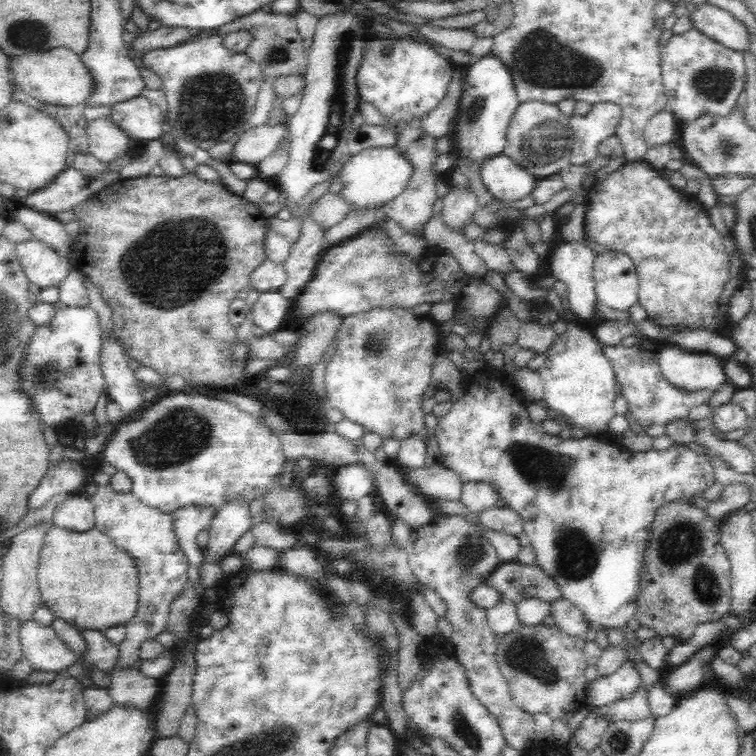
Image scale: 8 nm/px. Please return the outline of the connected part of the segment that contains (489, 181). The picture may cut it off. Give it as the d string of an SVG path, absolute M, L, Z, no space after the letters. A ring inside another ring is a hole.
M504 153L484 160L480 169L485 187L493 194L493 198L502 202L526 198L538 181L537 177Z

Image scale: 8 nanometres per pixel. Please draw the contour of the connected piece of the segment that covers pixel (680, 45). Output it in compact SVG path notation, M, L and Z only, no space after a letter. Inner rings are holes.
M694 27L684 34L672 35L668 43L661 47L660 66L667 108L674 114L679 123L692 122L706 114L728 117L735 110L740 93L745 87L746 67L744 67L742 53L708 38Z

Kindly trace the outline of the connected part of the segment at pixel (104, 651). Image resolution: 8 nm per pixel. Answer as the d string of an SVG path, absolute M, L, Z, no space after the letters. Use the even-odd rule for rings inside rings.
M80 629L86 639L86 652L81 656L96 669L107 671L114 669L119 653L119 645L110 642L101 630Z

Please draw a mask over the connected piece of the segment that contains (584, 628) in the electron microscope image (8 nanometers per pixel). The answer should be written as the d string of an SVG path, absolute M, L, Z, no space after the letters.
M564 598L554 601L551 604L551 615L554 617L555 625L564 633L592 640L592 630L588 626L582 611L574 604Z

